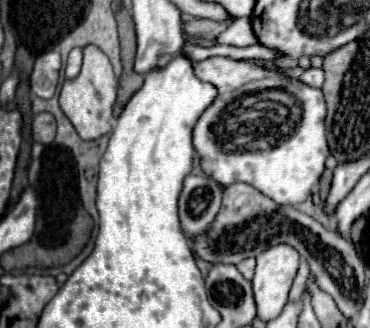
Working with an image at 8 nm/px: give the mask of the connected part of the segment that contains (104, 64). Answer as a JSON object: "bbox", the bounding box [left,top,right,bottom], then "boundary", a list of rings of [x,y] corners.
{"bbox":[59,44,117,140],"boundary":[[[87,44],[83,48],[81,72],[75,78],[65,80],[59,94],[61,110],[71,120],[71,124],[75,126],[77,134],[83,140],[95,140],[111,130],[111,122],[114,121],[115,94],[117,94],[117,76],[111,68],[109,58],[95,44]]]}

